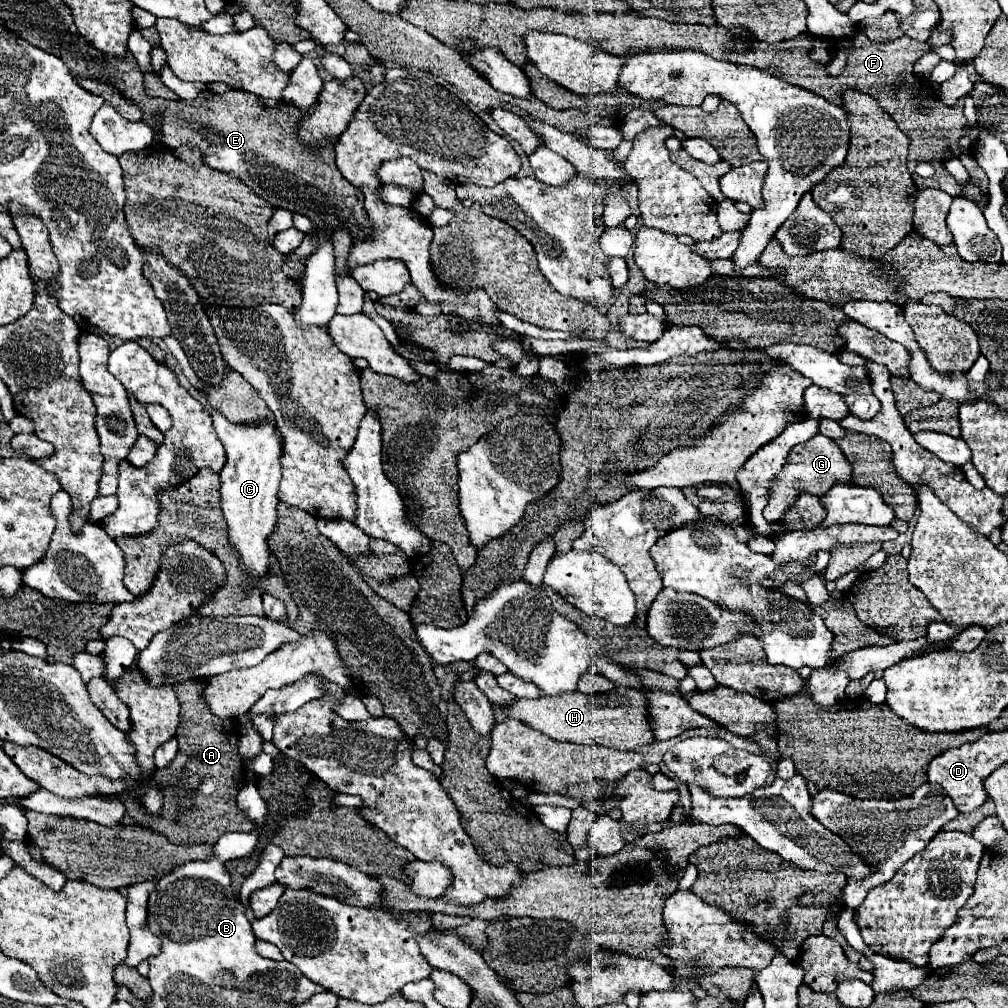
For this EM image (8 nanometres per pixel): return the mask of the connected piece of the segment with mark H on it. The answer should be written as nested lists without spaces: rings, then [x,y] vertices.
[[[619,687],[605,693],[595,693],[595,695],[585,695],[579,691],[571,695],[559,695],[559,697],[541,695],[539,699],[519,699],[509,709],[501,709],[493,705],[493,711],[495,711],[497,723],[513,717],[531,725],[533,729],[539,729],[541,733],[549,735],[555,741],[603,745],[603,747],[621,749],[621,751],[633,751],[637,747],[657,743],[653,731],[649,729],[647,693],[631,687]]]

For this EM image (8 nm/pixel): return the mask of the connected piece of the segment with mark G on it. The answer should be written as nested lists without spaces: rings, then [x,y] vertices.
[[[815,435],[811,441],[795,445],[795,449],[791,449],[791,453],[787,455],[787,465],[783,465],[783,473],[779,473],[779,477],[775,477],[775,481],[771,483],[771,499],[769,505],[763,509],[763,517],[769,523],[775,523],[783,517],[783,511],[793,505],[799,493],[821,497],[833,483],[851,483],[851,465],[829,437]]]

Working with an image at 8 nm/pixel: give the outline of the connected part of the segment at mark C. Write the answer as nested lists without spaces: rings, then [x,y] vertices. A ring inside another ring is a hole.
[[[213,409],[213,427],[219,435],[219,441],[225,447],[227,463],[221,469],[221,509],[225,515],[225,521],[229,525],[229,539],[231,545],[241,553],[241,565],[247,569],[255,579],[261,579],[267,573],[269,567],[269,545],[267,537],[271,535],[275,523],[277,523],[277,487],[281,481],[281,457],[283,457],[283,441],[277,425],[273,421],[253,421],[249,425],[235,425],[227,421],[219,411]]]

